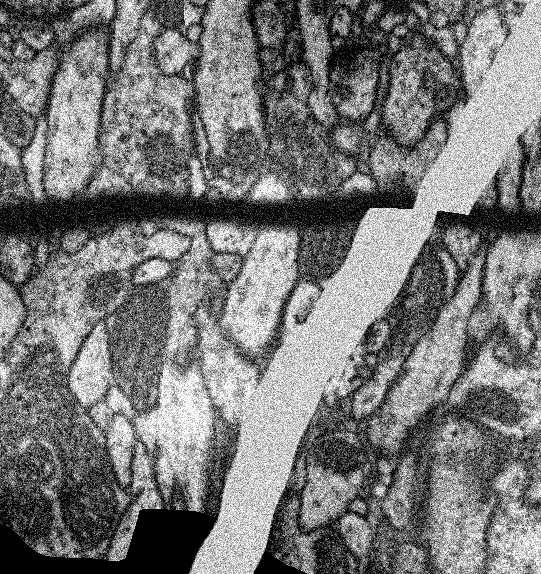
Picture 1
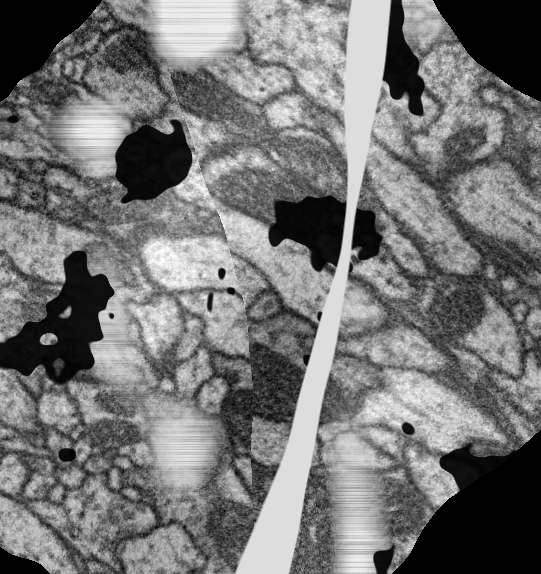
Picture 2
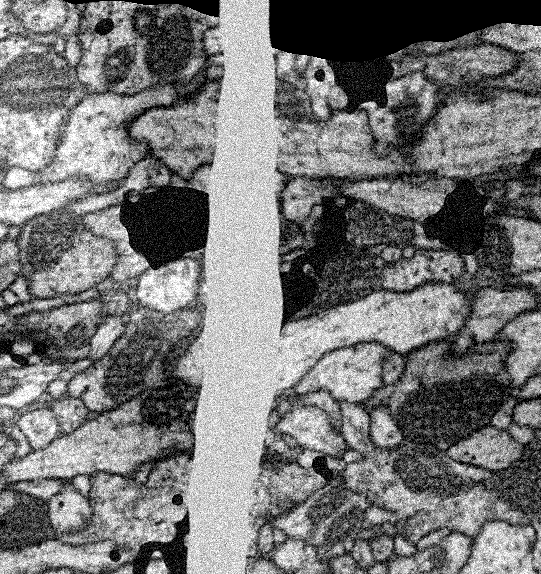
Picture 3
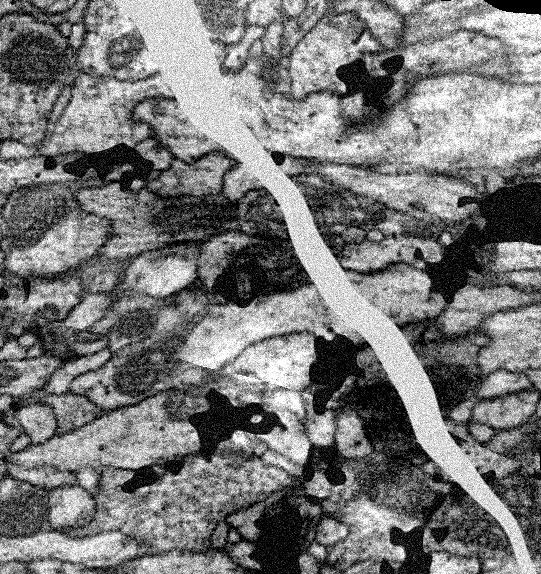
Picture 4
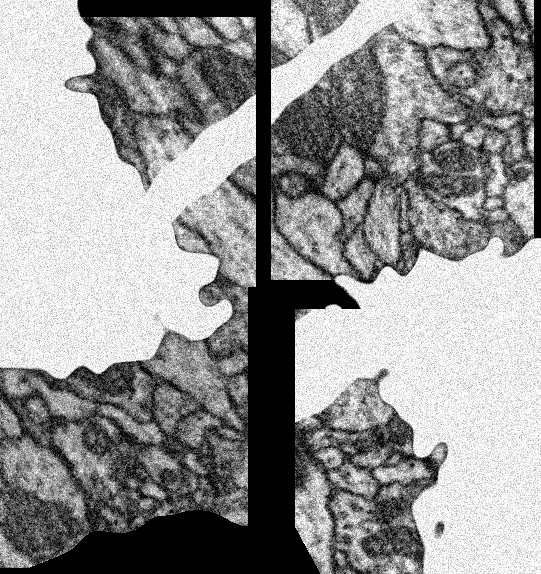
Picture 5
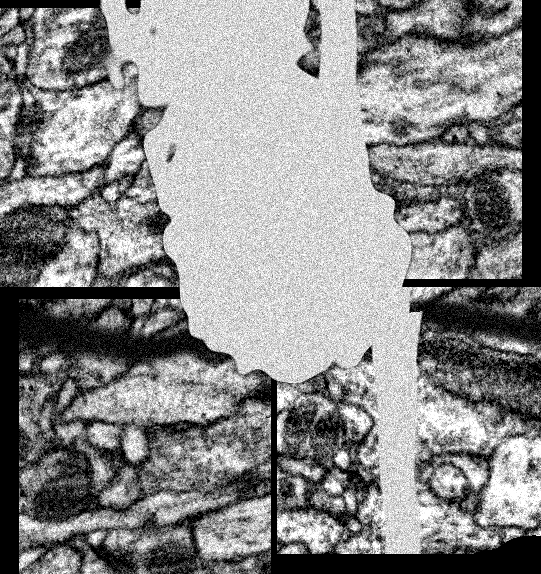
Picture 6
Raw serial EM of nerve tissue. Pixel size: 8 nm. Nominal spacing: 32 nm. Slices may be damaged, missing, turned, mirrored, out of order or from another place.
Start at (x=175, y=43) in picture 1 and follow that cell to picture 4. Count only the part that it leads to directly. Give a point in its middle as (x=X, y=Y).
(x=69, y=507)

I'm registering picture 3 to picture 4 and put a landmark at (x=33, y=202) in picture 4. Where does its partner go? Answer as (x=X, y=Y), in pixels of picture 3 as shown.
(x=48, y=229)

